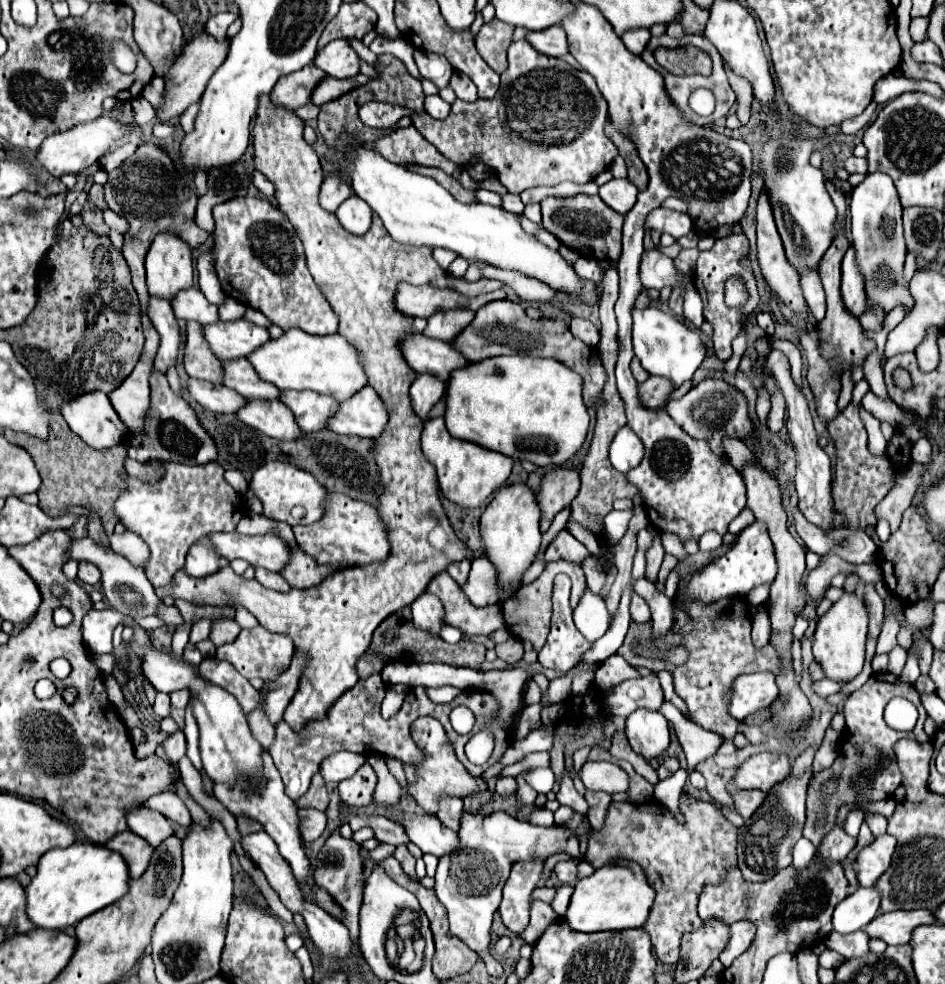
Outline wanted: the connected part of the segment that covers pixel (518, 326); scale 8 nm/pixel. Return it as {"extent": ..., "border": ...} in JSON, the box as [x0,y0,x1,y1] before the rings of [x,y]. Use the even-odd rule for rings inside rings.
{"extent":[452,301,606,409],"border":[[[492,301],[476,311],[474,321],[454,339],[452,343],[470,363],[478,363],[488,357],[498,355],[532,355],[532,357],[552,357],[572,371],[580,373],[584,379],[584,403],[598,409],[602,405],[602,387],[606,383],[606,371],[602,359],[594,347],[588,347],[580,339],[572,337],[568,325],[562,319],[530,319],[526,311],[510,301]]]}

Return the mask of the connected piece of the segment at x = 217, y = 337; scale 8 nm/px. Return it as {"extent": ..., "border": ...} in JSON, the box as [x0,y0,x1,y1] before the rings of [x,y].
{"extent":[204,319,270,361],"border":[[[246,319],[234,323],[220,321],[216,325],[208,325],[204,327],[204,335],[208,339],[210,349],[220,361],[248,357],[248,353],[256,351],[266,341],[270,341],[268,329],[258,327]]]}

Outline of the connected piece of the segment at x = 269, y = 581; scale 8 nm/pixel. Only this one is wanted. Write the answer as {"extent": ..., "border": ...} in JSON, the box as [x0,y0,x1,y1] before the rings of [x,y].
{"extent":[256,569,292,593],"border":[[[256,569],[256,581],[262,583],[264,587],[268,587],[268,589],[282,591],[282,593],[286,593],[288,589],[292,589],[292,587],[288,585],[288,581],[286,581],[280,573],[272,573],[272,571],[268,571],[268,569]]]}

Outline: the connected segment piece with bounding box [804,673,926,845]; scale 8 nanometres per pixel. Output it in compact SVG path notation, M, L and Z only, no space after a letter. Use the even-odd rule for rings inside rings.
M872 673L870 679L858 689L854 691L848 699L846 699L846 705L844 705L844 717L846 717L846 727L850 731L850 737L844 739L842 743L842 749L840 749L840 755L838 759L834 761L834 765L830 769L824 769L820 771L816 777L822 777L824 783L828 779L836 779L838 781L838 787L836 791L830 795L830 801L828 801L828 821L826 825L828 827L820 827L816 829L814 823L816 823L816 809L814 809L814 803L816 803L816 793L814 789L808 791L808 819L806 819L806 827L804 827L804 837L810 839L814 845L820 845L820 837L834 825L834 819L836 819L836 811L840 809L840 805L844 803L860 803L862 797L858 797L854 791L852 791L852 783L850 783L850 777L852 775L858 775L862 769L866 769L874 781L874 787L872 791L866 795L870 801L880 801L880 799L890 799L896 791L896 787L902 783L902 773L898 769L898 765L884 765L884 757L886 761L896 761L894 757L894 743L900 739L900 737L912 737L916 741L924 741L924 719L926 719L926 711L918 699L918 691L914 689L914 685L904 685L898 677L894 677L892 673ZM892 697L906 697L908 701L912 701L920 713L918 717L918 723L916 727L910 731L910 733L902 733L902 731L894 731L886 725L884 721L884 707L886 703L892 699Z

